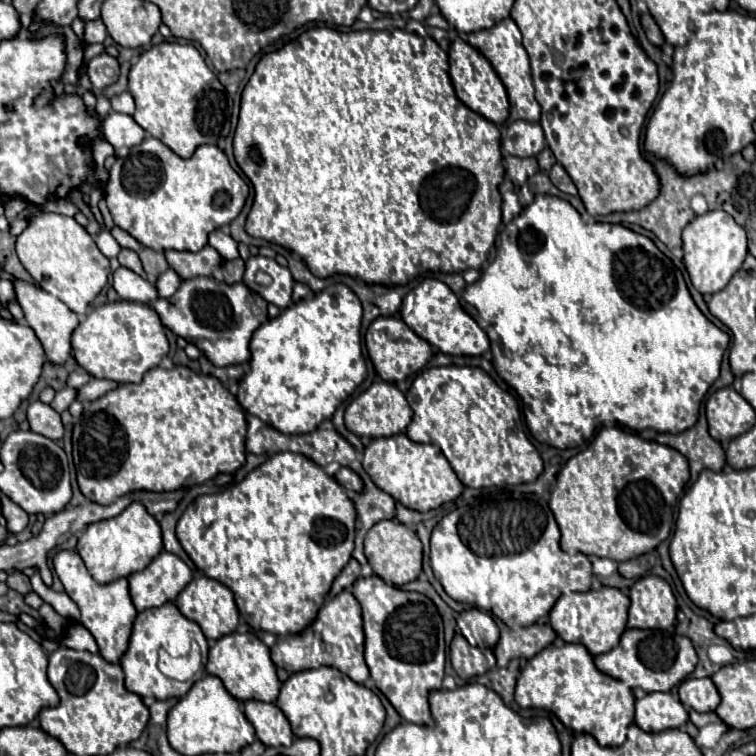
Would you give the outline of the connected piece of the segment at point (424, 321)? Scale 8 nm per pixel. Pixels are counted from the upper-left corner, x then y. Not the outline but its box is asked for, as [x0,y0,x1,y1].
[401,279,489,355]

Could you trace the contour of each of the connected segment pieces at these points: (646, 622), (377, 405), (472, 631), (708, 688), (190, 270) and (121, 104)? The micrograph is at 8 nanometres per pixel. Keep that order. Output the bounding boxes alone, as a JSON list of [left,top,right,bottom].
[[629,575,675,629],[345,383,413,437],[456,609,499,649],[679,679,721,713],[165,245,221,279],[111,91,135,115]]

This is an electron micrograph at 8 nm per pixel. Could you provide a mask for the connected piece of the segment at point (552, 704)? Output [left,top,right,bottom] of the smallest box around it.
[515,643,635,747]

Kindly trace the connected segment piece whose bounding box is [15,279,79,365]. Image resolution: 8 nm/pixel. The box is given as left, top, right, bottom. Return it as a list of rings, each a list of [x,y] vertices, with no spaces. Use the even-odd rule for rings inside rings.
[[[17,279],[15,291],[17,291],[17,301],[25,313],[27,325],[35,331],[37,339],[41,341],[47,361],[53,365],[63,365],[71,357],[71,333],[79,325],[79,317],[73,311],[69,311],[65,303],[61,303],[59,299],[55,299],[47,291],[35,287],[33,283],[25,283],[25,281]]]

